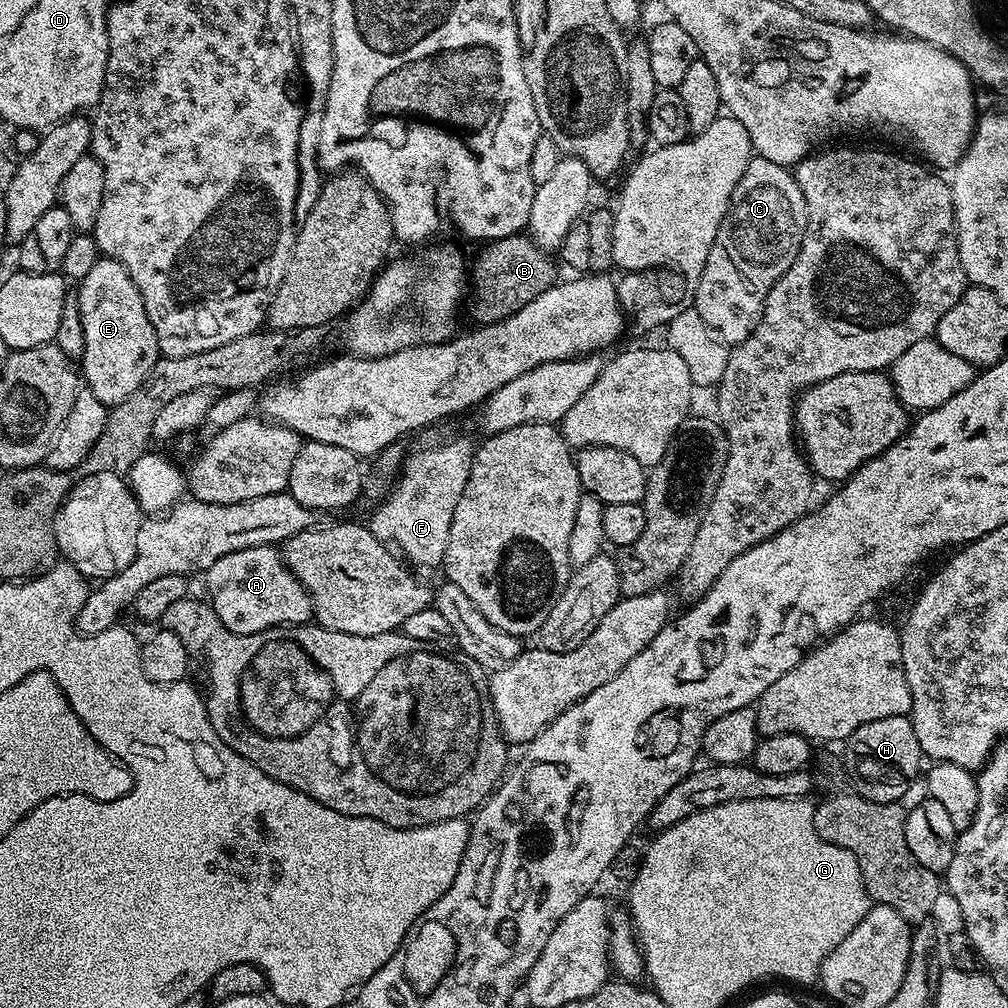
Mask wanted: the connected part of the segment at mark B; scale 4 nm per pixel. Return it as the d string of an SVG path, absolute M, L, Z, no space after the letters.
M527 234L490 240L481 248L484 249L477 254L476 261L470 264L470 299L466 304L466 312L468 308L477 325L505 320L510 314L522 310L526 302L534 302L534 298L538 298L538 294L545 292L551 284L557 283L557 261L553 257L552 261L548 257L551 255L538 247Z

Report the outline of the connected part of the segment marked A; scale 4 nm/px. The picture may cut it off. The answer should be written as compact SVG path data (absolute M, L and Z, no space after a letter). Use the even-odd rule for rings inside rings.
M273 545L254 546L246 550L234 550L226 558L218 558L206 573L208 579L207 603L211 604L214 614L222 618L222 626L234 634L258 634L258 630L278 628L282 624L307 624L313 619L312 599L308 591L298 582L298 578L284 565L284 557Z

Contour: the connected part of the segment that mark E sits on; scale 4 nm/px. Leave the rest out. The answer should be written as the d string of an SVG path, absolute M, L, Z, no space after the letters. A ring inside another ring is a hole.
M101 258L94 262L90 274L79 280L78 288L80 292L75 297L82 314L82 334L86 334L84 355L78 361L83 383L98 402L109 406L121 404L142 386L146 374L160 359L158 334L150 326L138 286L134 286L126 266L116 260Z

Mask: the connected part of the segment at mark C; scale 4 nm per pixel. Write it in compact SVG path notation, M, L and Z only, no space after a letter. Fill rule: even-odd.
M761 156L750 161L746 166L746 174L742 174L738 186L734 186L730 206L722 218L722 226L718 226L718 234L714 238L714 246L710 246L706 266L694 284L694 307L706 325L716 330L727 345L735 346L746 342L746 338L750 338L750 334L758 326L764 303L774 282L778 282L778 278L782 278L782 274L790 270L794 258L798 258L798 250L806 234L807 221L806 198L802 198L802 190L795 175L785 165L775 164ZM740 234L748 234L748 244L740 242Z

